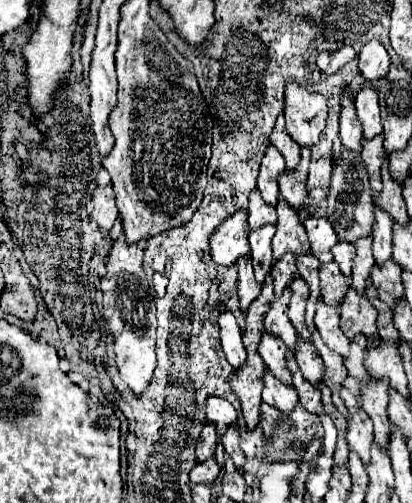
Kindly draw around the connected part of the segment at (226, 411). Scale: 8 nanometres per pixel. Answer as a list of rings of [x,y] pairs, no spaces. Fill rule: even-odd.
[[[210,396],[206,400],[206,420],[214,422],[220,430],[224,430],[224,426],[230,426],[232,422],[236,422],[236,418],[238,418],[238,414],[228,400],[216,398],[216,396]]]

